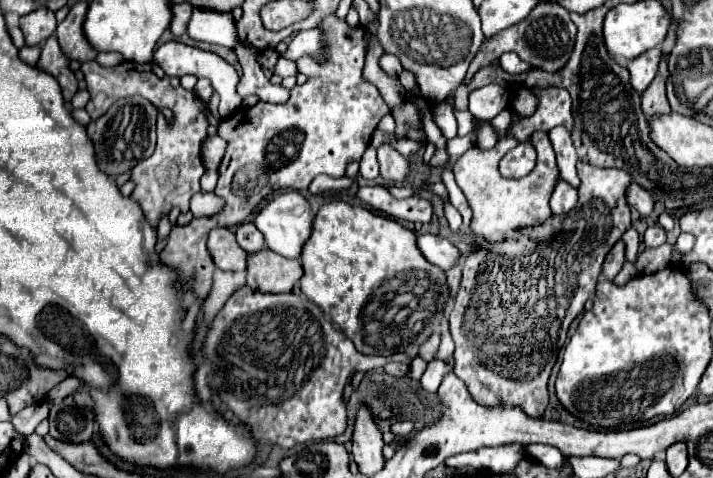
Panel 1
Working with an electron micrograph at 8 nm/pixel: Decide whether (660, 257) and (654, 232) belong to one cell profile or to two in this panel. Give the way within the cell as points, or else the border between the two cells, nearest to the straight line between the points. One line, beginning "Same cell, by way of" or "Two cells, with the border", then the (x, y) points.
Two cells, with the border (646, 248), (661, 247), (667, 241)

